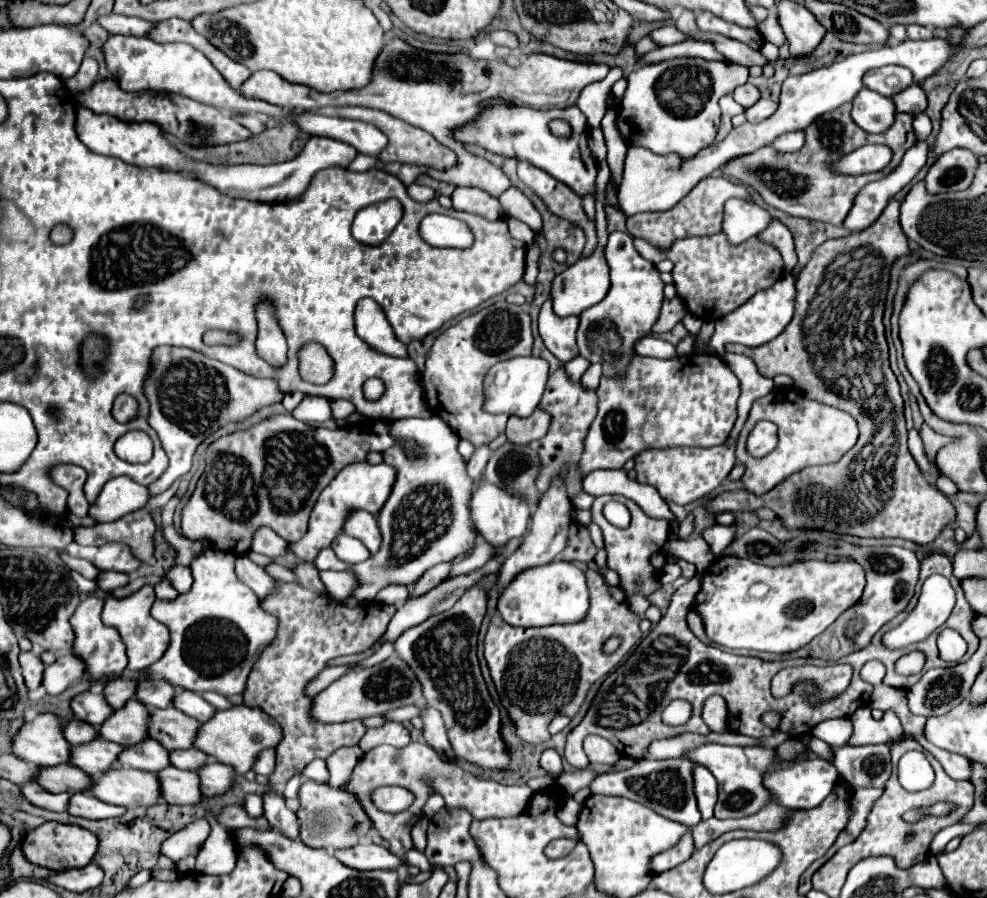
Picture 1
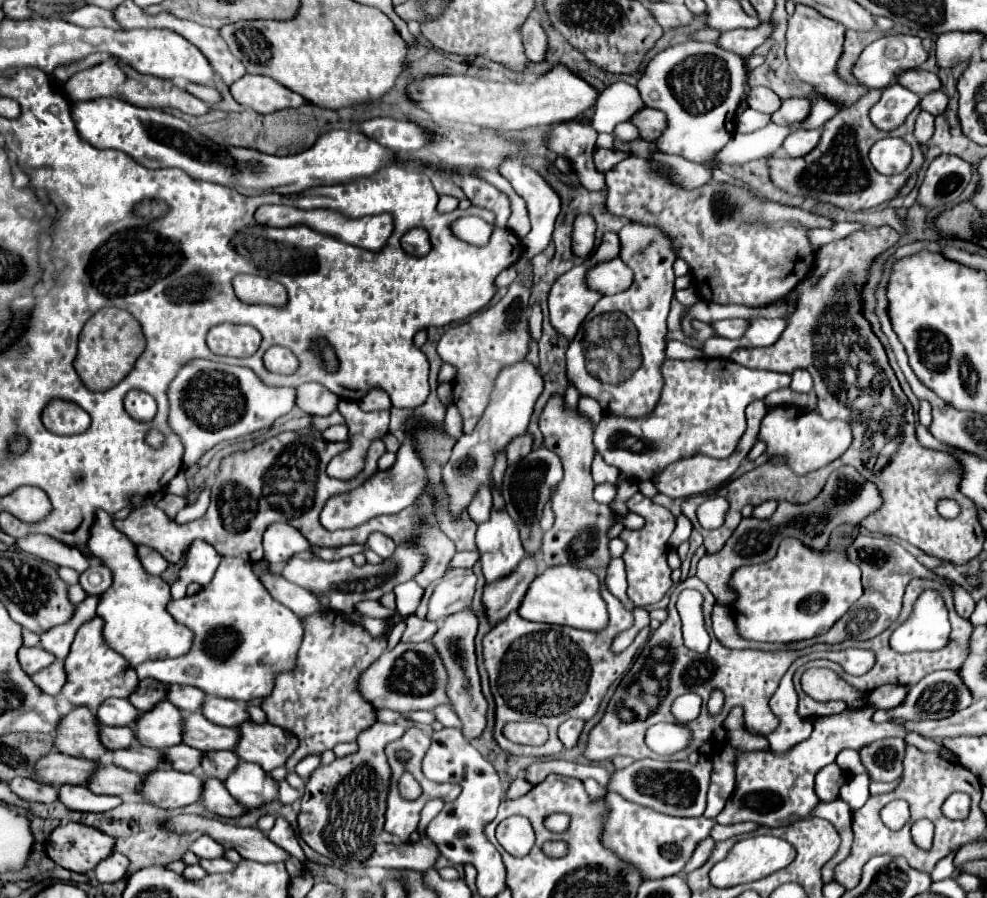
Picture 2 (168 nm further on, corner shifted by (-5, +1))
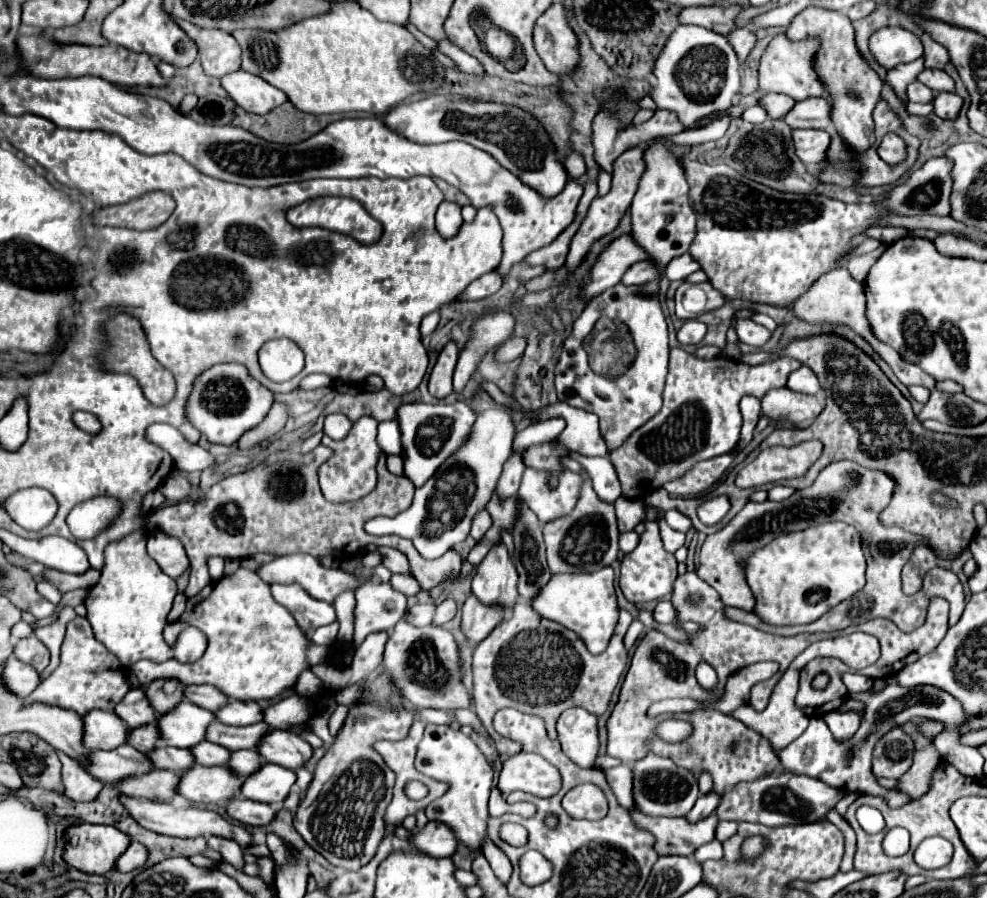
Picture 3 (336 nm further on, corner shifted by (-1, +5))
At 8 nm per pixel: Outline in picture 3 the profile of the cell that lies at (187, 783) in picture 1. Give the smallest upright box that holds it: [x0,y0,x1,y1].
[225,797,275,825]

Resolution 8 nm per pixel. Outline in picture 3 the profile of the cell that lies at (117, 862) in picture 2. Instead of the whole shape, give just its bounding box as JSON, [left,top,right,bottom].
[115,841,147,871]

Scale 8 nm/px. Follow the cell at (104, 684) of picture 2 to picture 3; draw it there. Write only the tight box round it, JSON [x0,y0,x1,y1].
[25,617,129,715]

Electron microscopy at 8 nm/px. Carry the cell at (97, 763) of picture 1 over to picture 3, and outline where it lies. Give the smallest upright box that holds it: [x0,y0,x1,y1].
[147,745,193,773]

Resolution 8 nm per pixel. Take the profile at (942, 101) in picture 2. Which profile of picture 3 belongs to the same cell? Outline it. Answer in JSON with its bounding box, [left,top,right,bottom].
[933,93,963,119]

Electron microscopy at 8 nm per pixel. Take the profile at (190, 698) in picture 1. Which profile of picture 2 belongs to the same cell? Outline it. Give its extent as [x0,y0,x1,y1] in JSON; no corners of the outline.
[203,695,251,727]

